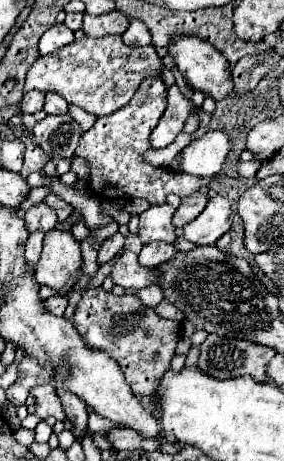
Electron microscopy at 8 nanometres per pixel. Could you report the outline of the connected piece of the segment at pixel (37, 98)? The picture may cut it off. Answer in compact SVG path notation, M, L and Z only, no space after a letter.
M32 90L32 92L24 94L20 106L22 106L22 112L24 112L24 114L40 112L42 106L44 106L44 92L40 92L40 90Z

